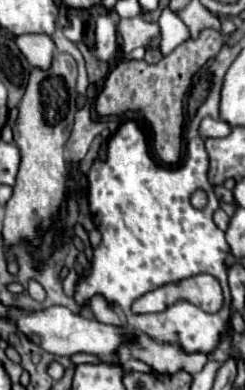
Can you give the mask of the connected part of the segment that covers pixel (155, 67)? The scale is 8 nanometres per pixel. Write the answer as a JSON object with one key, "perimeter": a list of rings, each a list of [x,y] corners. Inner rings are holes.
{"perimeter":[[[204,30],[196,40],[186,40],[174,50],[176,68],[174,68],[174,54],[164,56],[158,64],[148,64],[146,60],[128,60],[128,62],[120,60],[118,66],[108,74],[104,82],[104,90],[100,92],[96,100],[96,112],[100,116],[110,116],[110,114],[126,112],[126,110],[138,110],[150,122],[150,128],[154,130],[154,150],[158,158],[164,160],[166,164],[176,164],[180,156],[180,146],[182,146],[184,94],[188,92],[192,84],[192,76],[208,62],[208,54],[210,58],[214,58],[222,46],[224,46],[224,40],[220,34],[216,34],[214,30]]]}

